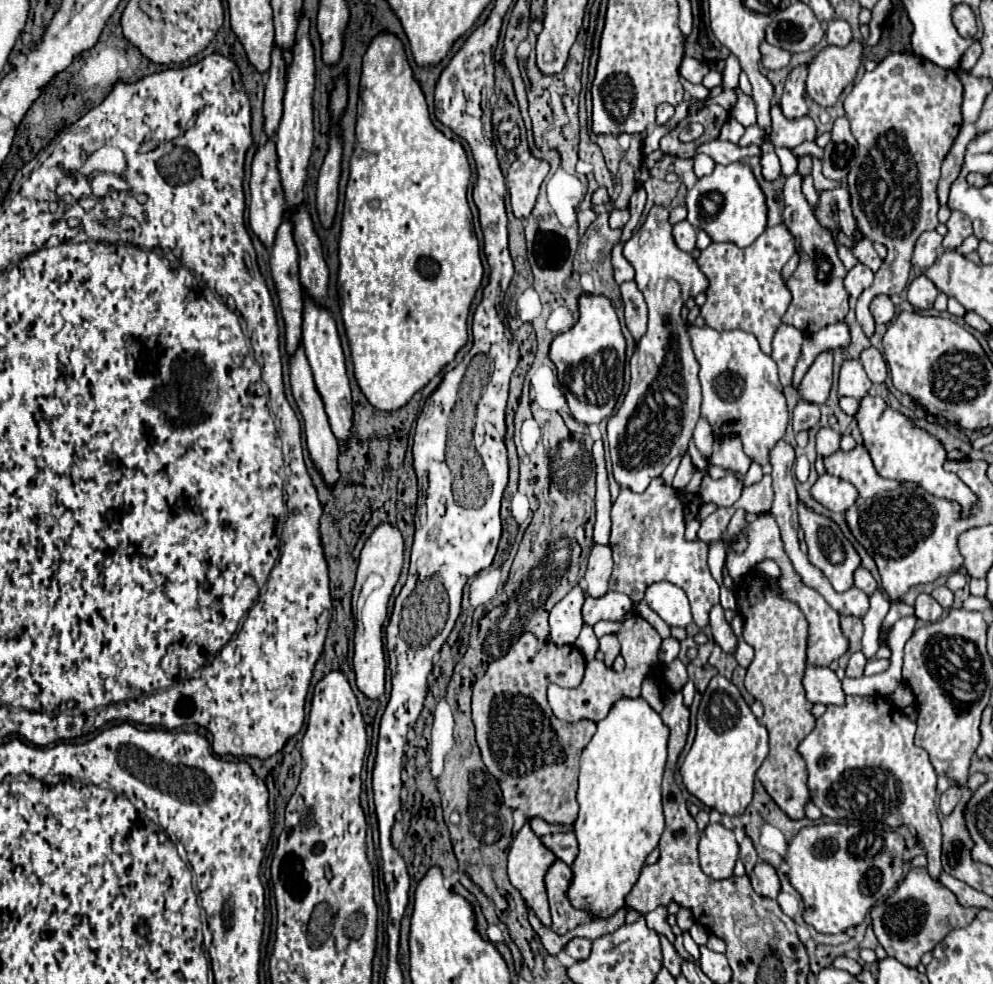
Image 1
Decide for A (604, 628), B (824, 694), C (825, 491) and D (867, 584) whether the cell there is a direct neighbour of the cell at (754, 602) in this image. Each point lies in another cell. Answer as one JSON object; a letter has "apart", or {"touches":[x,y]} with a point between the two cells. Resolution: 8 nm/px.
{"A":"apart","B":{"touches":[803,687]},"C":"apart","D":"apart"}

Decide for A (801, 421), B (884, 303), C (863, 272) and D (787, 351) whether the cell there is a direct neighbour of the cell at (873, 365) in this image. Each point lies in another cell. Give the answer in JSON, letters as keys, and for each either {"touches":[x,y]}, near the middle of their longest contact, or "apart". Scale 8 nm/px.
{"A":"apart","B":"apart","C":"apart","D":"apart"}

